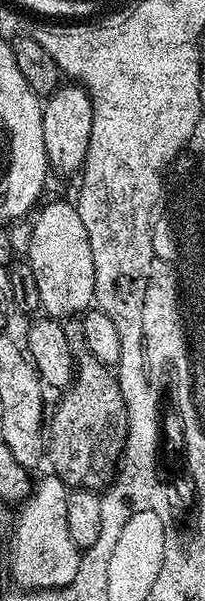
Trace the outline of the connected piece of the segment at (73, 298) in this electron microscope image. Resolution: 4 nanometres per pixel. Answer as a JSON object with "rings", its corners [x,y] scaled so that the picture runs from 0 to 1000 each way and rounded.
{"rings":[[[249,336],[210,346],[151,383],[132,436],[166,453],[180,499],[210,506],[215,521],[307,532],[420,517],[459,501],[459,423],[361,338]]]}

